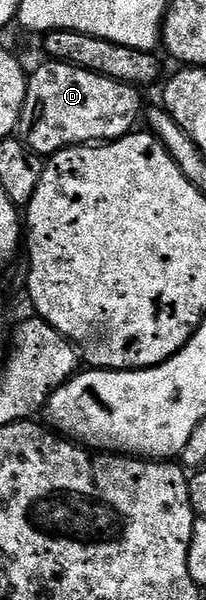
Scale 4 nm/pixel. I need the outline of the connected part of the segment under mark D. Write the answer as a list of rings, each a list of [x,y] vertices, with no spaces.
[[[59,60],[45,63],[29,73],[26,101],[18,123],[20,139],[33,152],[49,158],[61,148],[118,140],[135,131],[134,123],[140,120],[143,111],[135,85],[77,68],[75,64],[62,64]]]

